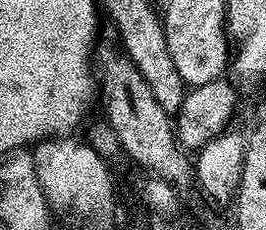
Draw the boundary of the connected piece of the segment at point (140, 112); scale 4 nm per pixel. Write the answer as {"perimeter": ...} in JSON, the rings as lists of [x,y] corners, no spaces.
{"perimeter":[[[99,46],[93,52],[93,70],[100,84],[100,103],[106,106],[104,118],[111,123],[112,129],[119,137],[119,145],[124,155],[134,163],[143,167],[143,172],[151,176],[166,179],[175,188],[191,186],[196,171],[192,166],[189,154],[180,146],[172,116],[160,109],[160,101],[152,97],[152,89],[148,89],[148,81],[140,77],[140,69],[132,65],[132,61],[117,46]]]}

